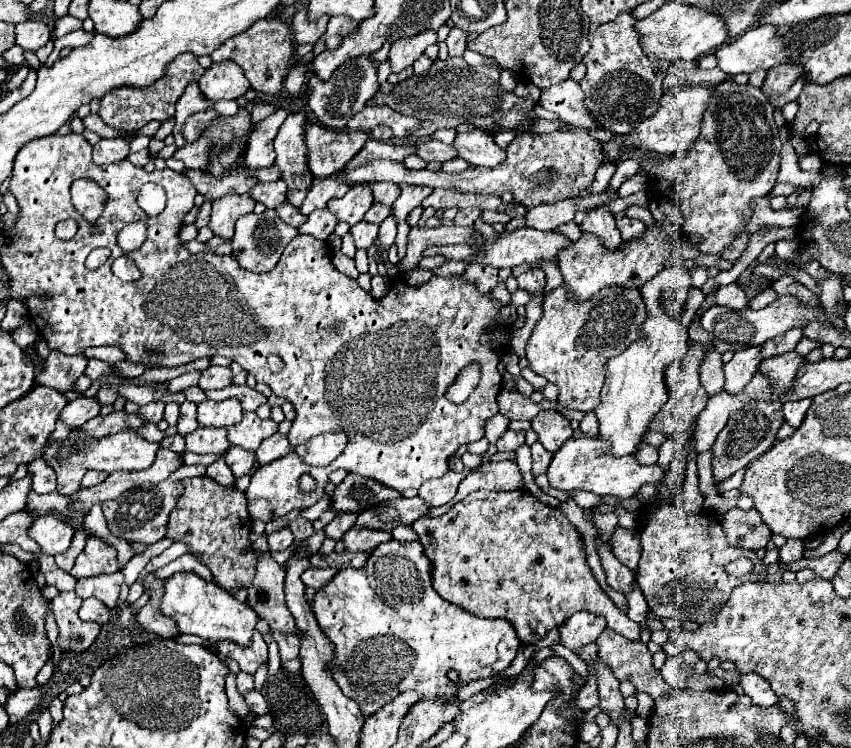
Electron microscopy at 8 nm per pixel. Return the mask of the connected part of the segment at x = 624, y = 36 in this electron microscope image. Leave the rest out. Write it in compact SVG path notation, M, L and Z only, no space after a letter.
M623 12L617 20L601 24L595 32L589 34L589 68L581 80L581 90L585 92L585 106L599 126L605 126L613 132L627 134L637 122L653 116L659 108L663 96L663 80L673 66L667 60L651 60L641 48L641 34L635 30L635 16Z

